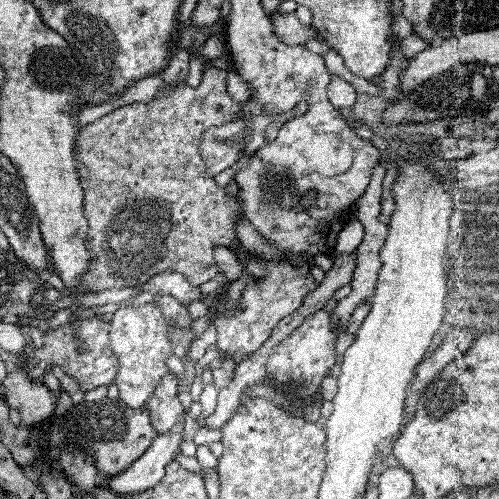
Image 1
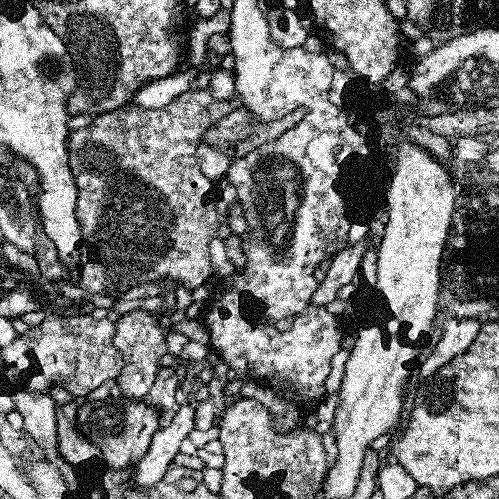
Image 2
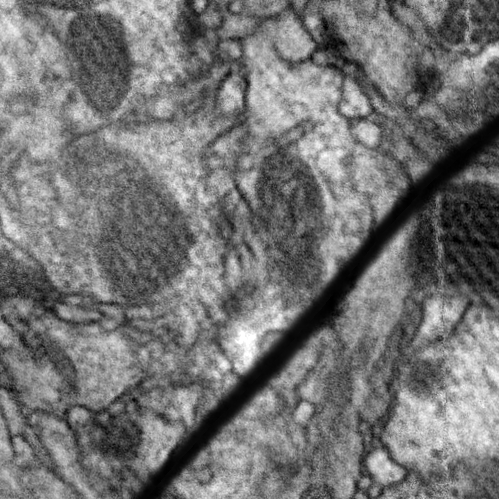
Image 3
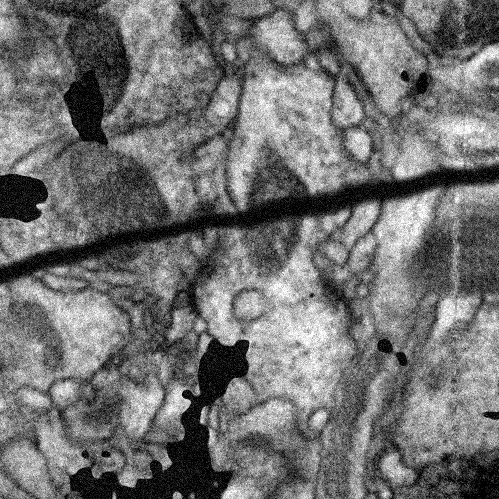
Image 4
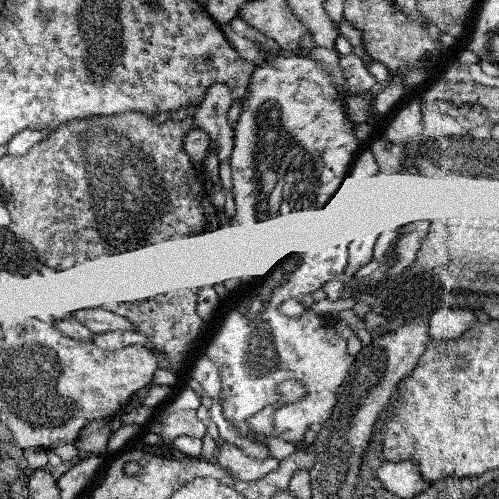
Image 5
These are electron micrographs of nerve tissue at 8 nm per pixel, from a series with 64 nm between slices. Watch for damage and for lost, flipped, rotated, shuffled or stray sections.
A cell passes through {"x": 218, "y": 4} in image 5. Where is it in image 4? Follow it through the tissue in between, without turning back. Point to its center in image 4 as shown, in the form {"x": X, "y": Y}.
{"x": 250, "y": 5}

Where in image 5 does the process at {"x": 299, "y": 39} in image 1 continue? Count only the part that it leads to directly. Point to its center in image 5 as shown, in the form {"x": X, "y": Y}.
{"x": 270, "y": 15}

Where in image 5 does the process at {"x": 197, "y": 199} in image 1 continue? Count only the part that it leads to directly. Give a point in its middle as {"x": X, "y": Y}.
{"x": 112, "y": 200}

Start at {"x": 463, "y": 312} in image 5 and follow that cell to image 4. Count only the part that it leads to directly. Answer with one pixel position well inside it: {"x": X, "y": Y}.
{"x": 454, "y": 311}

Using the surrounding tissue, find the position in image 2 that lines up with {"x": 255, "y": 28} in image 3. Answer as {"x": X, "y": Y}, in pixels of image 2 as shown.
{"x": 247, "y": 19}

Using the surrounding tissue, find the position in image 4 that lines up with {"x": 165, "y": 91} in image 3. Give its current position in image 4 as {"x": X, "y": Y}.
{"x": 160, "y": 93}

